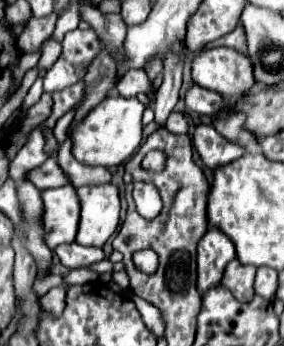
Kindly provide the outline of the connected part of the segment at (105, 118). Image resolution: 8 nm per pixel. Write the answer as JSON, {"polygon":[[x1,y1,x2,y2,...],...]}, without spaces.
{"polygon":[[106,97,82,121,78,121,78,127,74,127,74,131,70,131,70,139,74,139,74,157,88,167,110,169,124,163,140,147,142,113,144,105,136,97]]}

